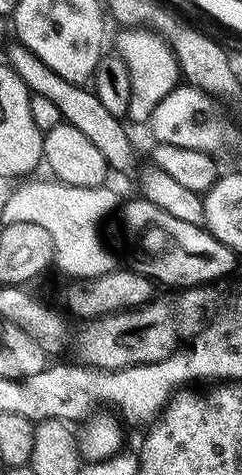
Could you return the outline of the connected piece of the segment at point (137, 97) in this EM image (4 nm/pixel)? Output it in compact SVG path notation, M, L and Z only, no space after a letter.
M123 28L116 41L115 52L128 65L132 80L132 96L128 105L127 120L145 124L160 101L174 91L181 78L181 64L174 55L170 44L150 28Z

